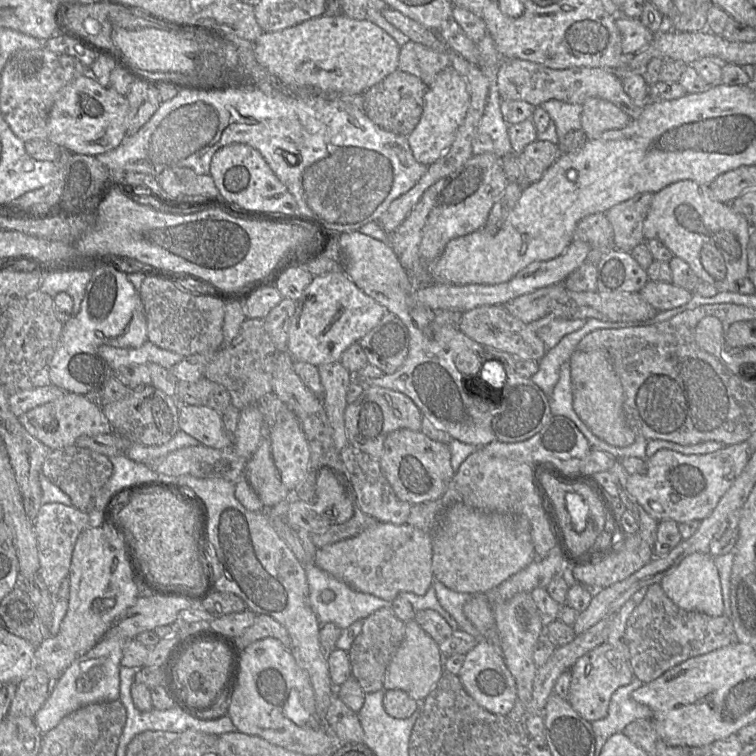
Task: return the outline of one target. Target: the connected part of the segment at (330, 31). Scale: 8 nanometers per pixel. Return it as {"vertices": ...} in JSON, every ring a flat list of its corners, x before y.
{"vertices":[[324,14,277,32,264,32,254,42,257,63,286,84,287,88,312,88,326,95,357,100,366,90,397,69,400,48,391,36,374,23,351,19,343,14]]}

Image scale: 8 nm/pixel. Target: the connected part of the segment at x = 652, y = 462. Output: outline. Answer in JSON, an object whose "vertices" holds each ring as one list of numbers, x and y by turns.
{"vertices":[[746,441,724,446,716,452,704,455,684,455,673,450,660,449,644,460,644,467,639,473,629,475,626,487,656,521,702,521,711,514,741,474,749,458,750,451]]}

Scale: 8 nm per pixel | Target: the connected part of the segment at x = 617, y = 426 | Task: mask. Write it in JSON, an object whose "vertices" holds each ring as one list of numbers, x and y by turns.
{"vertices":[[575,350,569,359,573,392,573,409,591,432,604,442,627,447,636,435,626,421,623,410,624,393,610,358,605,350]]}

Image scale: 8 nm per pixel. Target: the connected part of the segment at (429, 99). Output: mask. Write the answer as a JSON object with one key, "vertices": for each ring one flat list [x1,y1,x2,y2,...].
{"vertices":[[451,66,441,71,427,88,420,120,407,136,415,160,426,166,438,161,449,149,469,107,469,93,465,80]]}

